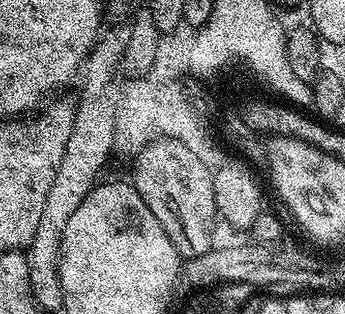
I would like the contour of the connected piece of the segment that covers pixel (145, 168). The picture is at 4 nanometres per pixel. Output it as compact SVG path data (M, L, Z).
M156 139L139 148L135 160L133 183L137 194L153 210L153 218L161 222L161 230L173 242L180 257L200 256L216 243L217 213L213 202L212 172L205 170L200 159L195 159L179 141Z

